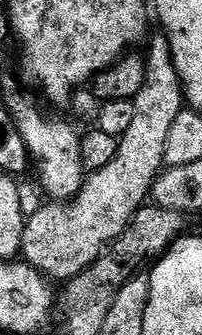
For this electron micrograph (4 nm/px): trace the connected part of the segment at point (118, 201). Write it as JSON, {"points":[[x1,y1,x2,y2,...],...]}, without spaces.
{"points":[[151,36,150,46,149,41,145,46,144,87,140,87,133,99,132,123,128,131,118,138,118,150,112,163,90,173,75,197,46,203,50,205,40,206,26,218,21,256,26,264,40,270,51,282,70,281,113,245,116,238,129,227,138,210,147,204,154,180,164,168,168,131,172,131,172,122,183,111,184,94,170,44,165,36,157,36]]}

